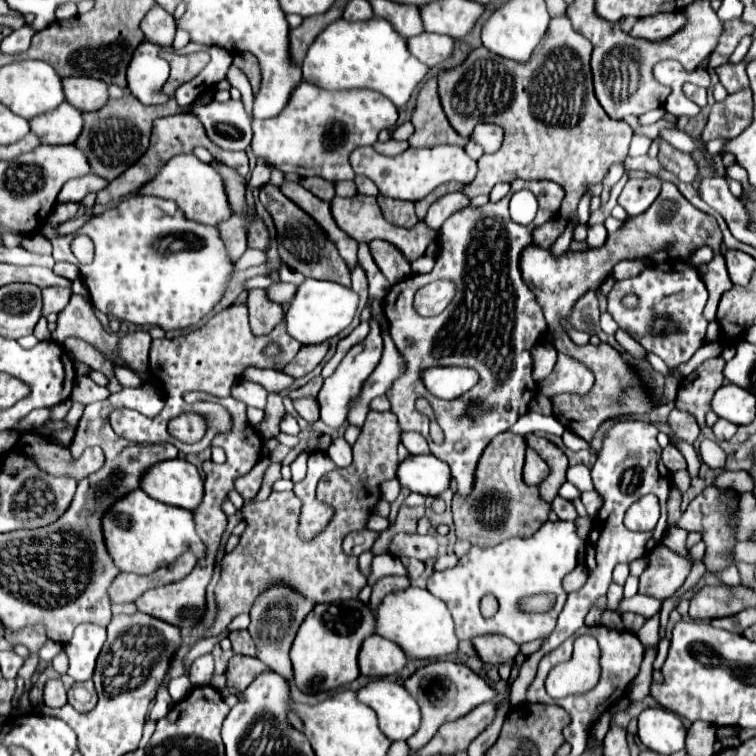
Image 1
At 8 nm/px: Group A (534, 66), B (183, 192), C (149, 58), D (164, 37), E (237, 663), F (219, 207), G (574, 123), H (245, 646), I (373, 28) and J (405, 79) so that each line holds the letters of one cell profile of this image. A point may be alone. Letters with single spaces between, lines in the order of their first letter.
A G
B F
C
D
E
H
I J

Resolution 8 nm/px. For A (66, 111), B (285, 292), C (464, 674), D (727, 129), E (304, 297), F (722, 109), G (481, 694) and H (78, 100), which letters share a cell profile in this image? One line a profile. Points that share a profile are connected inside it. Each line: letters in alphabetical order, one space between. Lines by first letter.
A
B
C G
D F
E
H

